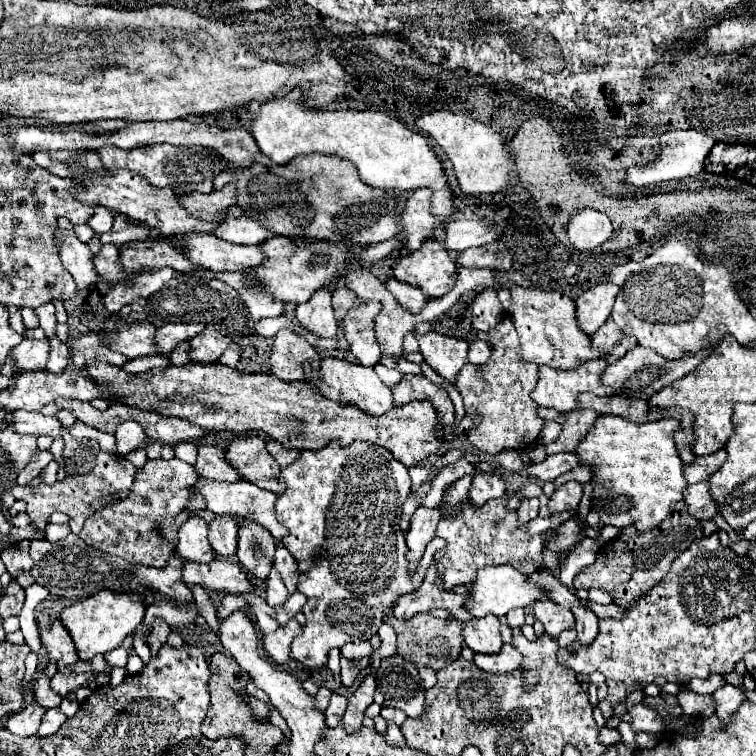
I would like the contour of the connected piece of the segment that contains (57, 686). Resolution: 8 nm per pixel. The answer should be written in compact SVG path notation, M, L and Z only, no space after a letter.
M56 673L50 679L50 687L58 693L58 695L66 695L70 691L76 691L84 681L86 681L86 673Z

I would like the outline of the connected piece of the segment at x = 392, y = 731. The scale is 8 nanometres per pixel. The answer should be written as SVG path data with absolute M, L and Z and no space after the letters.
M388 723L388 729L386 729L386 733L384 733L384 739L386 739L386 743L390 743L390 745L404 747L404 737L402 737L400 727L398 727L396 723Z

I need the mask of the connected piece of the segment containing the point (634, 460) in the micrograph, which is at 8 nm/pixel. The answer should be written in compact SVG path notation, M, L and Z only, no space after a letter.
M598 415L594 427L588 431L588 435L578 443L576 455L580 459L580 465L590 467L592 471L592 499L590 509L598 513L602 525L612 527L628 527L634 525L638 531L648 531L652 527L658 527L668 515L670 505L676 501L682 501L682 491L688 485L682 475L682 459L676 451L672 433L680 427L676 419L660 419L646 425L636 425L624 417L616 415Z

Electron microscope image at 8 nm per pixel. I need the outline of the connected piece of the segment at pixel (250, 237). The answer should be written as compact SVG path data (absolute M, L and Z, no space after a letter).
M232 207L220 221L220 227L216 227L216 237L236 245L258 245L266 241L268 235L268 229L260 221L242 213L240 207Z

